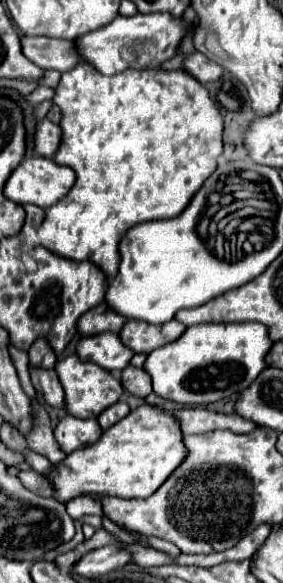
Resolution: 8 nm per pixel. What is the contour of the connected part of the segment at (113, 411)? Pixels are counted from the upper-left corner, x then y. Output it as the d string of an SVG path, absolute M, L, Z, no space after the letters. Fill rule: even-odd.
M117 401L115 405L111 405L109 409L105 409L97 419L99 419L99 425L103 429L109 429L111 425L115 425L117 421L121 421L125 415L129 413L129 405L125 401Z

